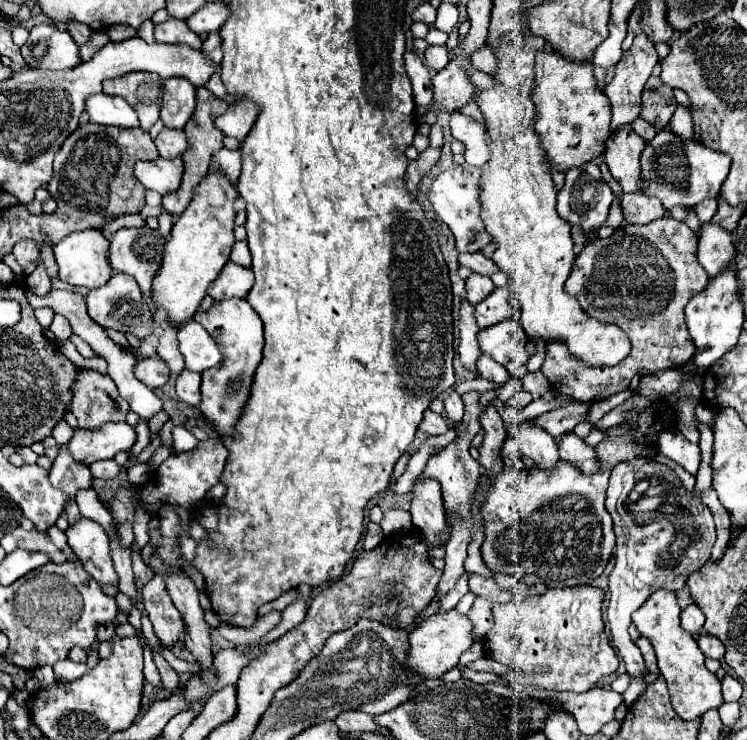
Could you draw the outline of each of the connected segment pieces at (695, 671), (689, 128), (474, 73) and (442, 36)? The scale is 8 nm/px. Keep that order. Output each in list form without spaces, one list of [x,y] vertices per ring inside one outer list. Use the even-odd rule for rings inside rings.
[[[657,590],[635,614],[633,624],[637,626],[639,634],[651,640],[655,654],[657,654],[657,666],[661,670],[661,676],[667,680],[669,692],[671,692],[671,704],[675,712],[683,720],[697,720],[707,710],[719,708],[725,700],[721,696],[721,682],[719,678],[705,668],[705,656],[699,650],[695,638],[685,632],[679,624],[681,608],[677,604],[677,598],[673,592]]]
[[[679,106],[671,118],[671,132],[681,136],[683,140],[693,140],[693,120],[689,116],[689,110]]]
[[[471,70],[471,72],[467,72],[467,76],[469,76],[469,80],[471,80],[477,88],[481,88],[481,90],[493,86],[491,76],[489,76],[489,74],[483,74],[483,72],[479,72],[479,70]]]
[[[430,27],[429,33],[425,38],[429,45],[444,45],[447,39],[448,34],[436,29],[435,27]]]

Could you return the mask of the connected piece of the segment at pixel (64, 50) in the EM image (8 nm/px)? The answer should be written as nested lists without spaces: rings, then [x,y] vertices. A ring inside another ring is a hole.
[[[39,24],[31,28],[21,54],[31,68],[69,70],[81,64],[79,46],[67,32],[57,30],[55,24]]]

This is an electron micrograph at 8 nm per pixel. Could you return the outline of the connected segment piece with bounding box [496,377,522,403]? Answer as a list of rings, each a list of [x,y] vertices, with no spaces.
[[[511,377],[508,382],[506,382],[502,387],[500,387],[497,392],[497,398],[502,402],[506,401],[512,397],[518,391],[521,391],[520,381],[517,378]]]

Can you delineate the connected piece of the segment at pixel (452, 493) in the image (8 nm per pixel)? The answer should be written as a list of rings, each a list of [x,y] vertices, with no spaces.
[[[467,392],[463,394],[463,404],[465,404],[465,414],[461,418],[461,432],[457,434],[457,438],[445,446],[439,454],[431,456],[421,478],[435,478],[439,480],[441,484],[441,490],[443,490],[443,500],[445,500],[445,510],[451,518],[451,538],[449,542],[445,544],[445,568],[443,568],[443,576],[437,584],[437,600],[441,600],[457,582],[457,578],[461,576],[461,572],[465,570],[463,564],[465,564],[465,558],[467,558],[467,544],[471,540],[471,496],[475,492],[475,486],[477,486],[477,478],[481,476],[481,464],[469,454],[469,444],[473,440],[473,436],[481,430],[479,426],[479,414],[483,410],[483,406],[479,404],[479,392]]]

